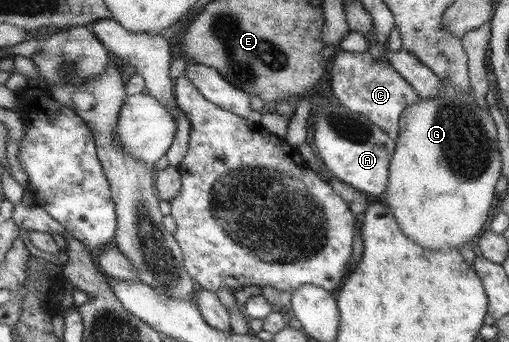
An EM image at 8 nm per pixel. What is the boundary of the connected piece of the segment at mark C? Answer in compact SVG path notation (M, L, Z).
M339 48L332 58L330 78L332 94L343 108L364 116L371 124L388 132L395 141L398 140L402 116L420 100L414 88L384 57L372 58L368 51L352 54Z

